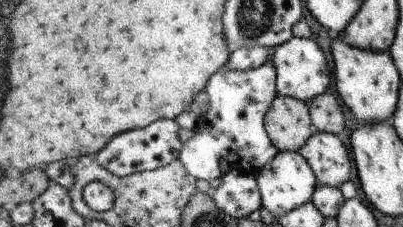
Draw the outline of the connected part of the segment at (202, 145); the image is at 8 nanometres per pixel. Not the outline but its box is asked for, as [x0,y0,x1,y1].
[179,60,280,181]

